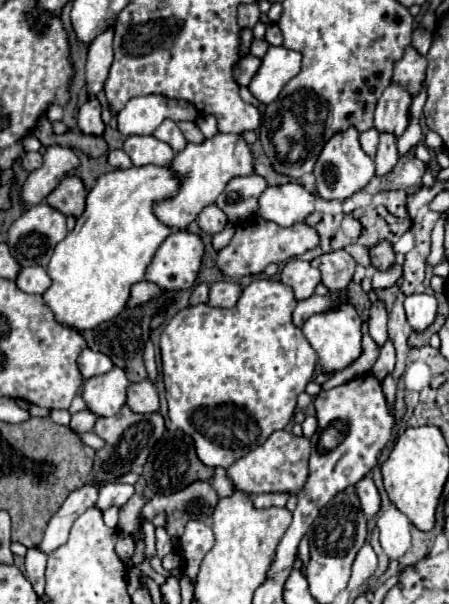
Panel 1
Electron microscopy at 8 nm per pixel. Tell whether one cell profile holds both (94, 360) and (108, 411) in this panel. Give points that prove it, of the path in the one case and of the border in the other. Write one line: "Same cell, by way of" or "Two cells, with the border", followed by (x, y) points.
Two cells, with the border (85, 380), (91, 379), (92, 377), (97, 377), (98, 375), (104, 375), (104, 373), (108, 373), (108, 371), (111, 371), (115, 366)

